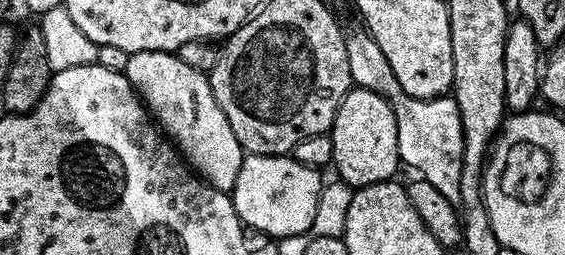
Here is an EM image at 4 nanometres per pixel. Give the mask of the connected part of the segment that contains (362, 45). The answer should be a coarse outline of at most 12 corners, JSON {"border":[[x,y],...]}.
{"border":[[365,28],[351,82],[384,97],[398,158],[461,208],[463,122],[453,96],[414,99]]}

